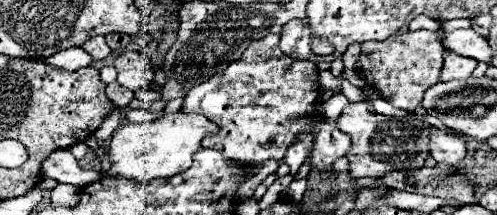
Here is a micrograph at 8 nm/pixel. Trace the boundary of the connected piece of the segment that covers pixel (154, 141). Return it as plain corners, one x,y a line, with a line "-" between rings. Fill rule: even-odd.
171,113
163,115
161,119
153,121
151,125
133,125
125,123
119,127
111,143
107,147
107,155
111,161
111,169
105,173
109,177
121,177
121,179
131,179
141,185
147,185
153,179
159,177
173,177
191,165
193,153
201,147
201,139
205,133
217,131
217,125
213,121
209,123
207,117
201,115
189,115
189,113

